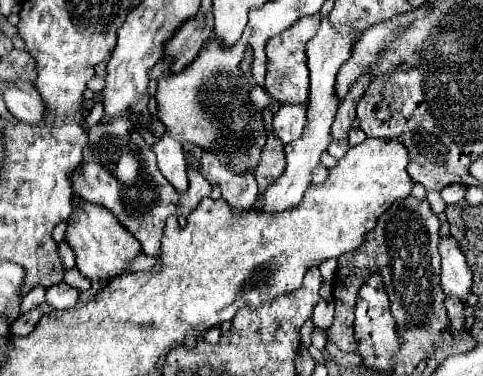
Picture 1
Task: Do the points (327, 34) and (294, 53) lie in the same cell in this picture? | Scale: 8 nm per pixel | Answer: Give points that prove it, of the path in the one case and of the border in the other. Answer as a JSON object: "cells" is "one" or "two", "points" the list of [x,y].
{"cells":"two","points":[[307,104],[309,101],[310,72],[307,66],[305,46],[312,39],[313,34],[316,34],[317,28],[319,28],[321,23],[321,15]]}

